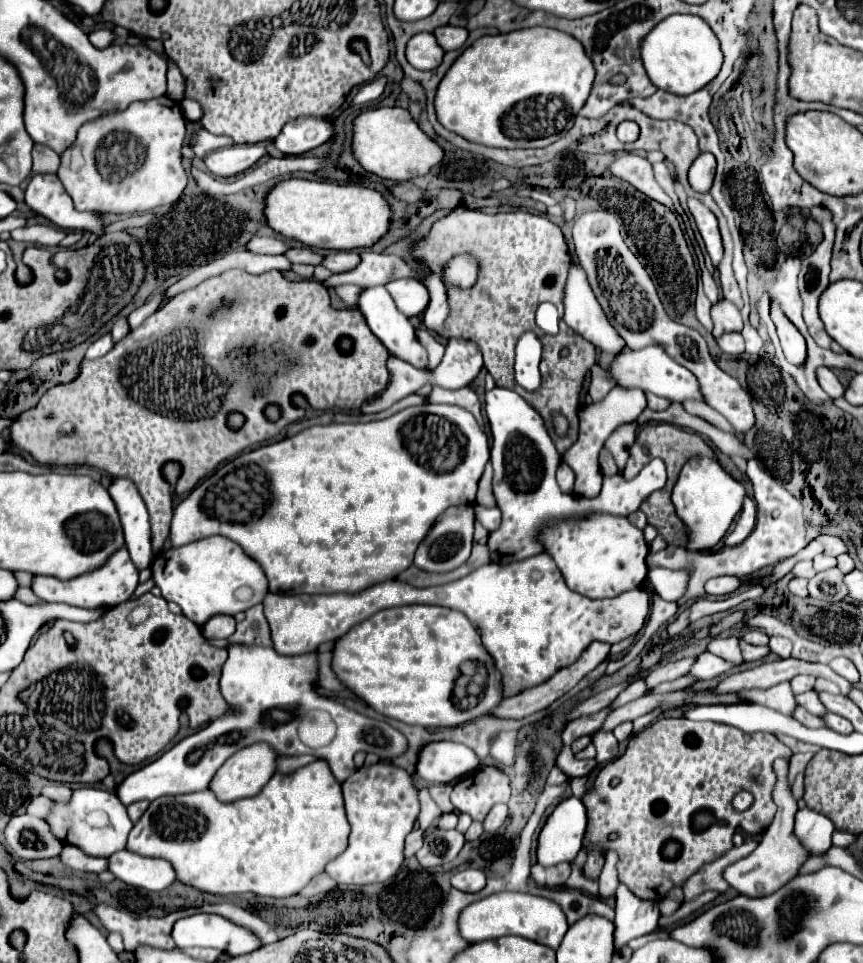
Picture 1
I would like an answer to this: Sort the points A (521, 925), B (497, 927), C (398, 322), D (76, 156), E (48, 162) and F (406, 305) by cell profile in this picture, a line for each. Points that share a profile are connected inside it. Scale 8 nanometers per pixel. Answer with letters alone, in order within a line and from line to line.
A B
C
D
E
F

